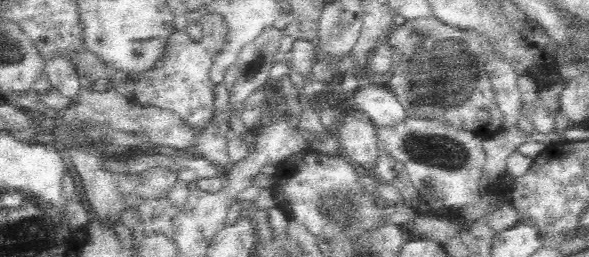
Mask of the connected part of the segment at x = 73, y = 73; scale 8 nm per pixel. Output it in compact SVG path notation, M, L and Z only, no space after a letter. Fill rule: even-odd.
M57 55L45 60L44 77L48 78L54 92L69 98L76 98L80 91L79 75L75 65L65 57Z

